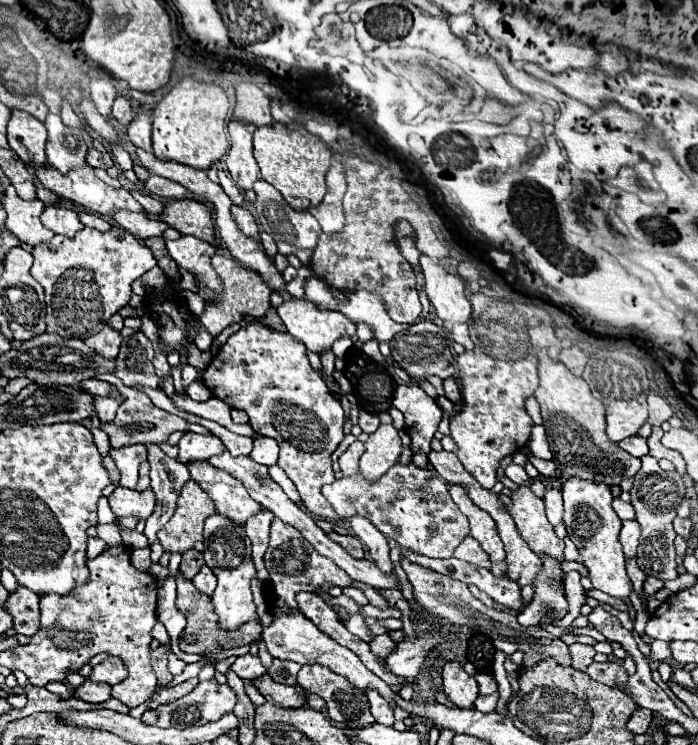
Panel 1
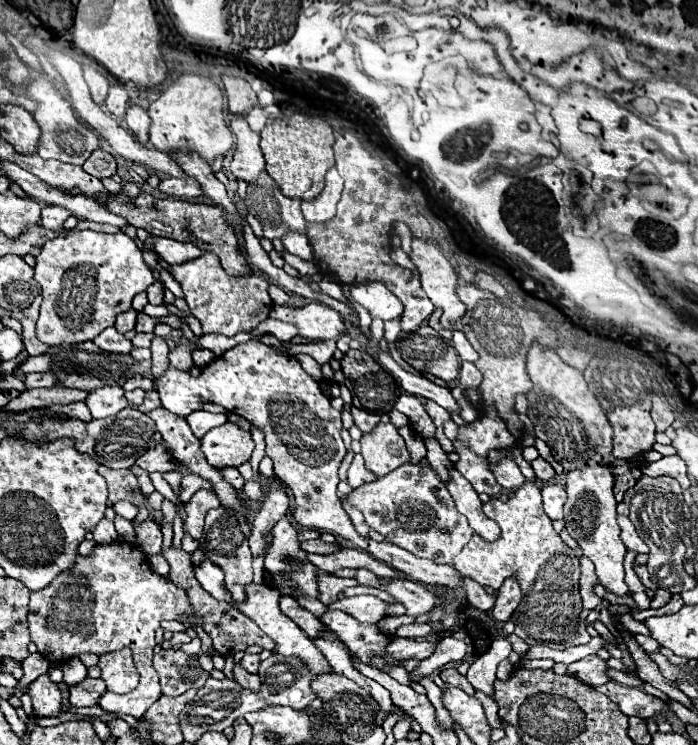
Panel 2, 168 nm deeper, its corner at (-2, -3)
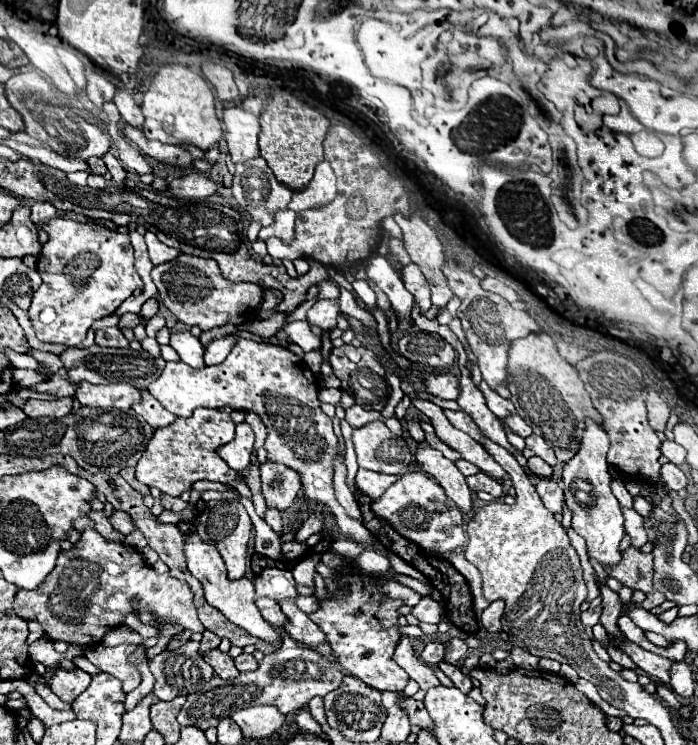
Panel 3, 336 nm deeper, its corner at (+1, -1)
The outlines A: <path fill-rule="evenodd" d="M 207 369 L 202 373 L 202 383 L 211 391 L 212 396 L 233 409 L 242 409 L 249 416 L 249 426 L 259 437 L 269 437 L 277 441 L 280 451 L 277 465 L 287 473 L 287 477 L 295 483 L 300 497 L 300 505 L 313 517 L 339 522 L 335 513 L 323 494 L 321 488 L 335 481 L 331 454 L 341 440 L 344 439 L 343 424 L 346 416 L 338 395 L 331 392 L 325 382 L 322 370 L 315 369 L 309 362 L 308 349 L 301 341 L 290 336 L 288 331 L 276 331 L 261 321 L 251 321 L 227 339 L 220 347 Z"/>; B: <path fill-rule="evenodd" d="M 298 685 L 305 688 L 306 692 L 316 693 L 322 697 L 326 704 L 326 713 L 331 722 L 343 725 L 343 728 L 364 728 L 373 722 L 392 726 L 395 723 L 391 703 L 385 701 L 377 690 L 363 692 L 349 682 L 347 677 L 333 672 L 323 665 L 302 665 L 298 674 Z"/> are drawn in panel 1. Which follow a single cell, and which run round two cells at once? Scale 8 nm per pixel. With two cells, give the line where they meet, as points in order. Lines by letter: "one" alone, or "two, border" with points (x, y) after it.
A: one
B: two, border (365, 692), (370, 712), (375, 721)

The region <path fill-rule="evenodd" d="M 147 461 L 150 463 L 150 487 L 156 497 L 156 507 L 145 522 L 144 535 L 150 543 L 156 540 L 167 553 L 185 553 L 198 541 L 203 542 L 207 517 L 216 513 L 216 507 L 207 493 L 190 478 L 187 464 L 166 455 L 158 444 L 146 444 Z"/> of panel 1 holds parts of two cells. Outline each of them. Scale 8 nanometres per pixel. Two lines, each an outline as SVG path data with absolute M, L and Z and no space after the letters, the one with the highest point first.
M146 444L150 463L150 487L156 497L156 507L145 522L144 535L150 543L158 540L157 533L175 514L178 492L190 479L187 464L166 455L158 444Z
M190 478L178 492L175 514L157 533L159 543L167 553L185 553L198 541L203 542L204 524L207 517L216 513L216 507L207 493Z

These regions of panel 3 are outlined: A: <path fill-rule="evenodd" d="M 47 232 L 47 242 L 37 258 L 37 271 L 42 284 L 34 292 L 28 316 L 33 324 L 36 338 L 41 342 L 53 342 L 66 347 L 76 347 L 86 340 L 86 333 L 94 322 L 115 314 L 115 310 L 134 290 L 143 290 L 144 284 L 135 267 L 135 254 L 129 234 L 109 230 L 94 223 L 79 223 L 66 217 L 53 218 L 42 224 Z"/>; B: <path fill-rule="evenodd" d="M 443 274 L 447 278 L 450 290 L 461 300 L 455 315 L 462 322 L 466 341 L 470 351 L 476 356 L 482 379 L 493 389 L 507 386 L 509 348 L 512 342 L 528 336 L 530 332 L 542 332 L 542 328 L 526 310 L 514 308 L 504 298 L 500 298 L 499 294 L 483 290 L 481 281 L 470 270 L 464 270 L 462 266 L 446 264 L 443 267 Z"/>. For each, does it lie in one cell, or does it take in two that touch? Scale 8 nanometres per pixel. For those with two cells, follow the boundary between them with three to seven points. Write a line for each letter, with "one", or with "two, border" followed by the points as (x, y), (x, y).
A: one
B: one

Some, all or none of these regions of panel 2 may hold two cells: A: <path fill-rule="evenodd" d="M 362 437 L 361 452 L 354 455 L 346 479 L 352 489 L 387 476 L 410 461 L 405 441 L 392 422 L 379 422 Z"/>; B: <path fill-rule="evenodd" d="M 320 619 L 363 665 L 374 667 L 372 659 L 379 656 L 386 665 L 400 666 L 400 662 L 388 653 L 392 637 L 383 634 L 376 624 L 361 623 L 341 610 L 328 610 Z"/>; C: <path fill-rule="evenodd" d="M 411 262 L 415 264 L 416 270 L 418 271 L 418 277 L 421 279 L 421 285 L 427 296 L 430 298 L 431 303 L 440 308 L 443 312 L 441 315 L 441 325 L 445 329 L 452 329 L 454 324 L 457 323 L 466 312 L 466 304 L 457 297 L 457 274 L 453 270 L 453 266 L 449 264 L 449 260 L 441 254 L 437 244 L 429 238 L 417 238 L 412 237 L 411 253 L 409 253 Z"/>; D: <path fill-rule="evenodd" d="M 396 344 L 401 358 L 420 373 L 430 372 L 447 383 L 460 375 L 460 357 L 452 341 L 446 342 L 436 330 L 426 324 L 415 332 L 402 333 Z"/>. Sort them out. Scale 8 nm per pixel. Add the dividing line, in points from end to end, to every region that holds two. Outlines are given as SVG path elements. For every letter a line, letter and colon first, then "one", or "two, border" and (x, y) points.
A: two, border (360, 453), (364, 465), (377, 477)
B: one
C: one
D: one

